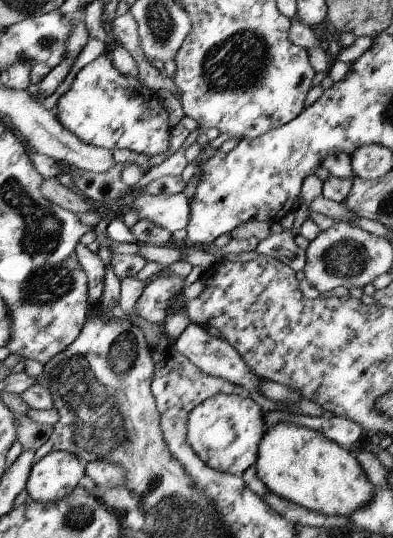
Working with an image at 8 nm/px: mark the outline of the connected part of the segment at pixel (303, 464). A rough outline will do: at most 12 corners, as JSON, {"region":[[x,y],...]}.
{"region":[[271,427],[255,471],[269,493],[347,519],[375,497],[355,453]]}

